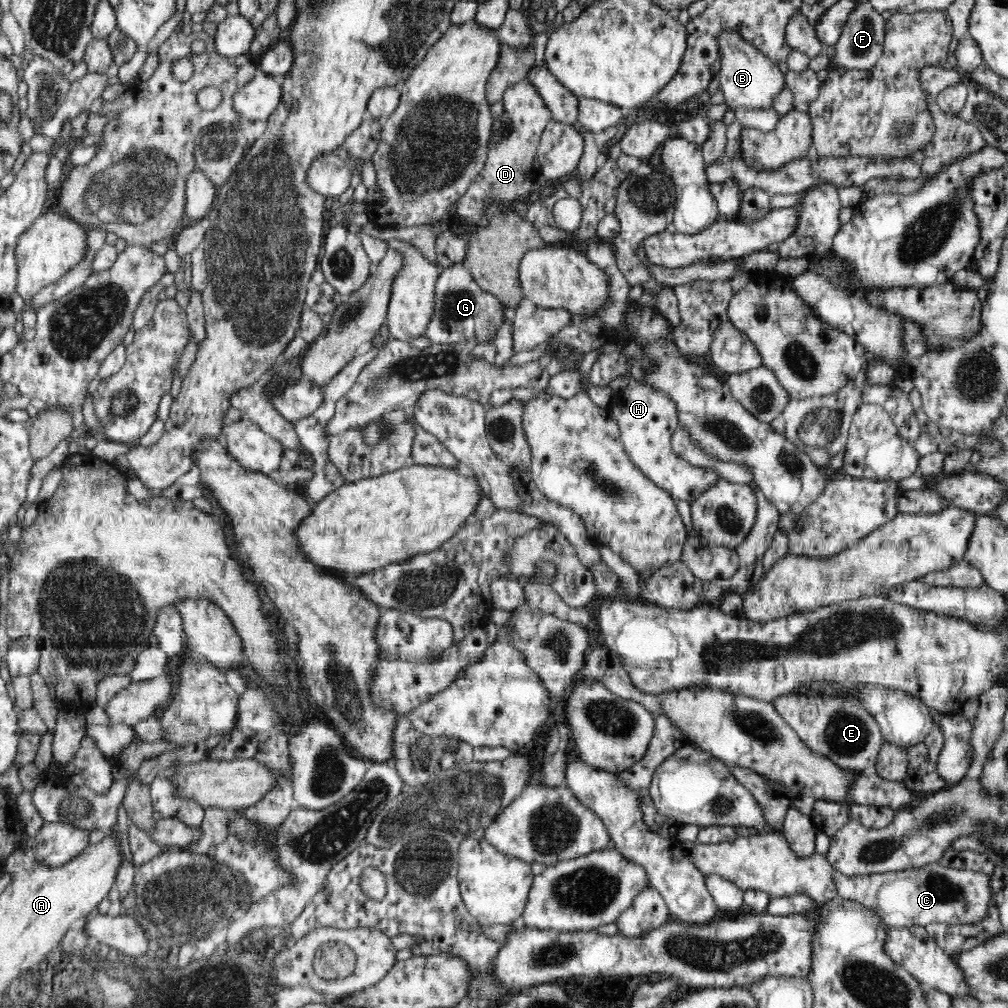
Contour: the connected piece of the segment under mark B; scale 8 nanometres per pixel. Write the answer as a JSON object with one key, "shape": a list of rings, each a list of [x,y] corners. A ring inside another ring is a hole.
{"shape":[[[724,28],[718,32],[718,38],[715,39],[718,44],[718,52],[720,52],[720,70],[719,80],[720,88],[724,93],[725,103],[729,108],[736,110],[738,106],[744,108],[772,108],[774,98],[780,94],[781,89],[785,88],[784,73],[780,71],[778,65],[774,64],[761,50],[756,46],[745,41],[737,30],[729,30]]]}

